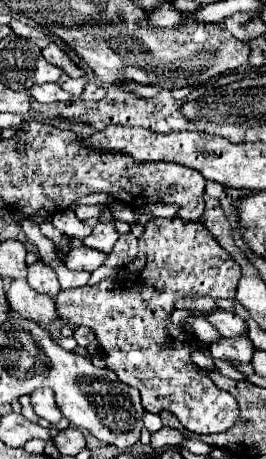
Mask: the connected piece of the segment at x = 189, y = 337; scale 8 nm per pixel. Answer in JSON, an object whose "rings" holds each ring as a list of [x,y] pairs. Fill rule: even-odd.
{"rings":[[[152,218],[144,224],[144,234],[138,238],[136,258],[122,270],[126,274],[124,280],[106,278],[96,286],[62,290],[56,296],[56,306],[62,322],[72,328],[88,326],[94,330],[104,354],[106,368],[114,370],[124,384],[140,390],[146,412],[160,414],[162,410],[168,410],[188,432],[194,434],[226,432],[238,420],[238,404],[228,392],[220,390],[208,374],[202,374],[196,368],[196,364],[190,360],[190,352],[202,344],[184,326],[174,326],[170,316],[176,310],[174,304],[182,298],[234,298],[238,280],[242,276],[240,266],[200,222],[186,222],[182,218]]]}

